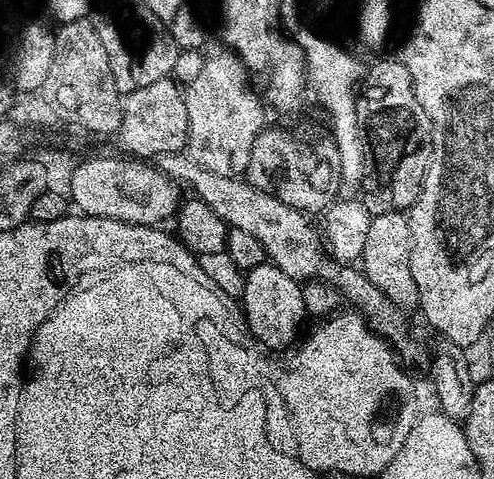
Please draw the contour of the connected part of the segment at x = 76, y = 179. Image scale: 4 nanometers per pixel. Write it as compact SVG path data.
M93 155L91 158L81 159L80 165L72 172L72 188L70 187L70 200L76 204L81 213L86 216L105 216L115 220L124 220L127 224L147 224L149 226L163 225L163 220L168 220L177 215L182 203L181 185L160 171L155 163L145 162L140 158L127 158L119 160L116 156Z

